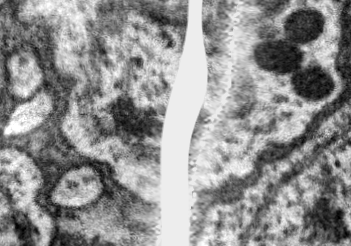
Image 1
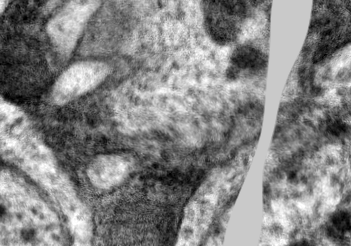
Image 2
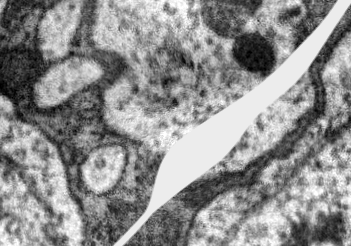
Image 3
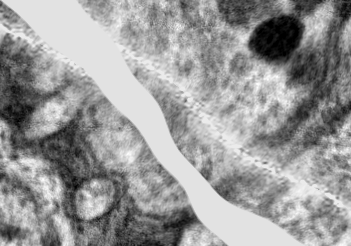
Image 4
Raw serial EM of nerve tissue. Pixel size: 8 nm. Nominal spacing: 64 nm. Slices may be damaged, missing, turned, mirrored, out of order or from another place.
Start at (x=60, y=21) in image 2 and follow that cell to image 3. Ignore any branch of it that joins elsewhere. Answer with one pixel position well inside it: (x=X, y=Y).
(x=59, y=27)

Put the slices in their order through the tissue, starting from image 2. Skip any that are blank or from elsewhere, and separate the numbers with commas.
2, 3, 4, 1

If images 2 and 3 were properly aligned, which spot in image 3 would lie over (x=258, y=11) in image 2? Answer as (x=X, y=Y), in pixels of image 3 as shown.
(x=266, y=4)

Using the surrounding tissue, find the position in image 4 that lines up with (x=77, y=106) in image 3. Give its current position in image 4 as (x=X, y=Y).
(x=80, y=128)

